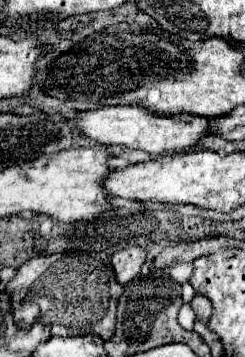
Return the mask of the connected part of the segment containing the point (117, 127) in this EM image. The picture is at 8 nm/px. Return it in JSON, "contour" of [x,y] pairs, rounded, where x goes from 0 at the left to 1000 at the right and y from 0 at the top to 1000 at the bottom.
{"contour":[[[473,294],[416,297],[392,308],[351,308],[318,314],[310,325],[310,359],[433,409],[514,409],[514,415],[555,415],[588,420],[612,431],[661,431],[661,426],[767,426],[792,415],[792,403],[849,375],[841,364],[841,331],[824,325],[661,325],[629,319],[596,303],[563,294]]]}

